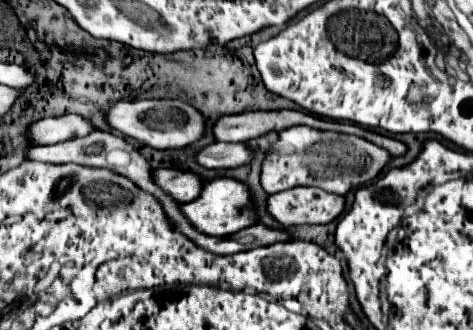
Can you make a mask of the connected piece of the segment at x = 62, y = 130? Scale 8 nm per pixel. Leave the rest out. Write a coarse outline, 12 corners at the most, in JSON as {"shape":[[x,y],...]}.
{"shape":[[80,115],[48,117],[32,123],[32,145],[54,145],[94,131]]}

